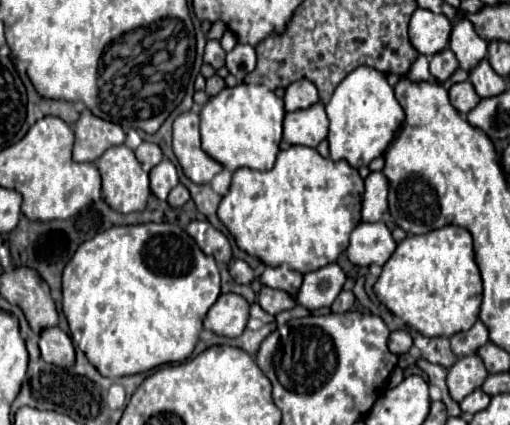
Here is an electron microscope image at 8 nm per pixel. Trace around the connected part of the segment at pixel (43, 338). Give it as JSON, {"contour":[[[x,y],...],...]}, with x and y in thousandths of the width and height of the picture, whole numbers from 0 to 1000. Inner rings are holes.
{"contour":[[[118,769],[82,774],[78,798],[75,798],[75,816],[78,816],[82,845],[90,854],[102,854],[114,864],[137,864],[145,854],[141,798]]]}

